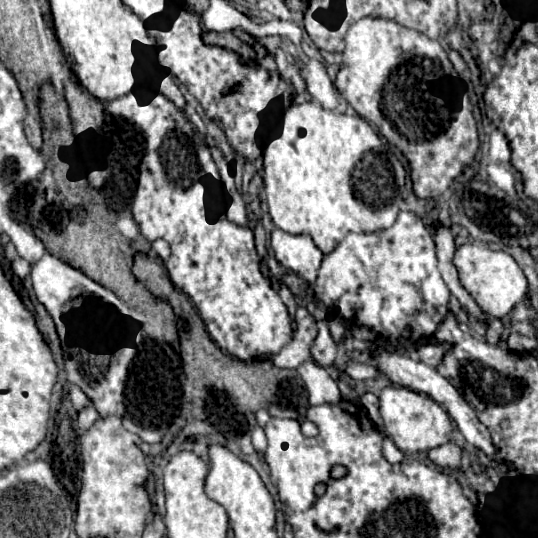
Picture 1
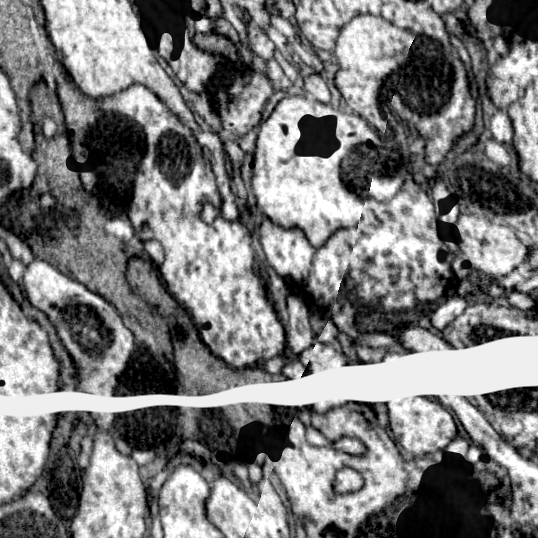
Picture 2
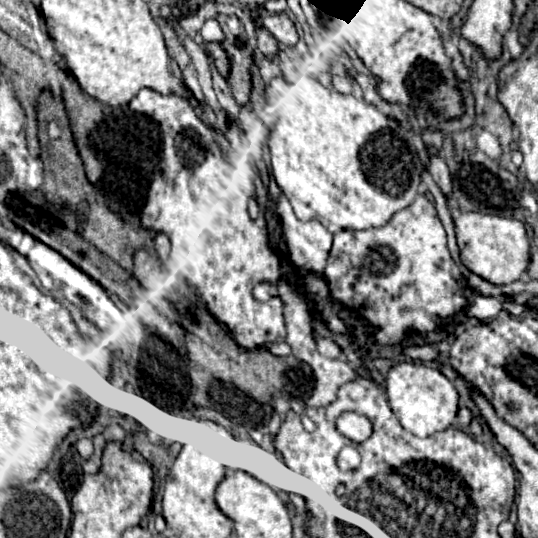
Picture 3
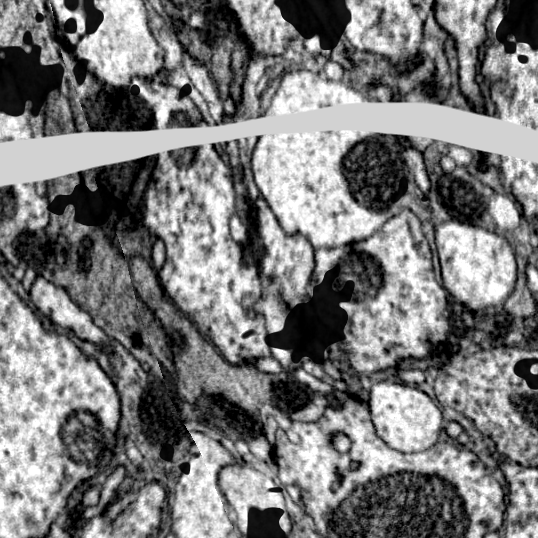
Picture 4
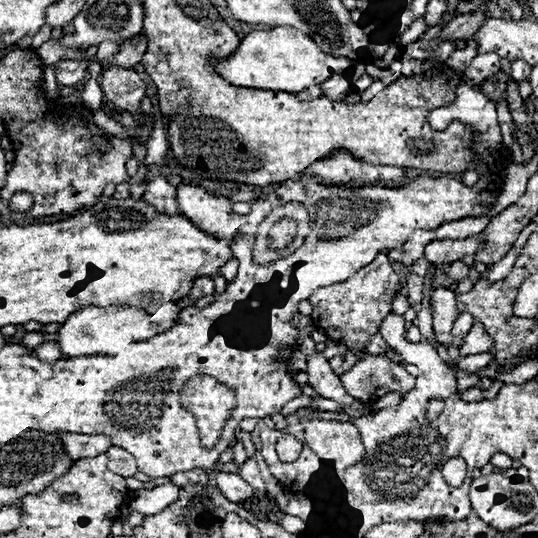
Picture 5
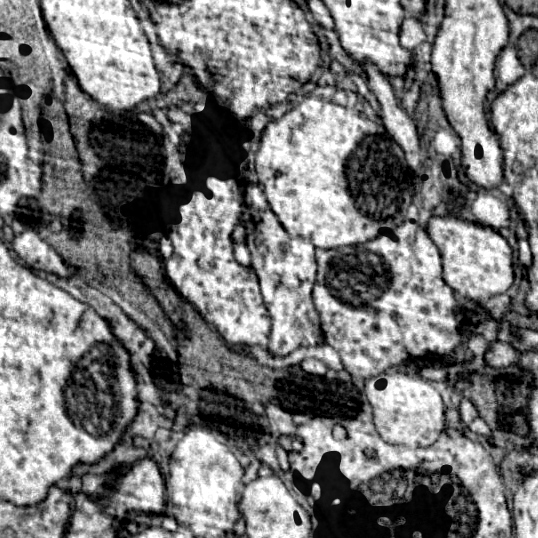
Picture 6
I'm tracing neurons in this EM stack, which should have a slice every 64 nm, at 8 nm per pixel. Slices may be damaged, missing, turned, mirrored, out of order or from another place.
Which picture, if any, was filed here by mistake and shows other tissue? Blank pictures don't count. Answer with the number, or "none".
5

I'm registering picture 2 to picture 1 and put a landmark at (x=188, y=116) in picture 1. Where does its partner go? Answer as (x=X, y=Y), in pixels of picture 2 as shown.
(x=180, y=110)

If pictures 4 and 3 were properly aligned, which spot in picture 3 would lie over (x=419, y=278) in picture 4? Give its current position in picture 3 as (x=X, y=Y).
(x=435, y=258)

